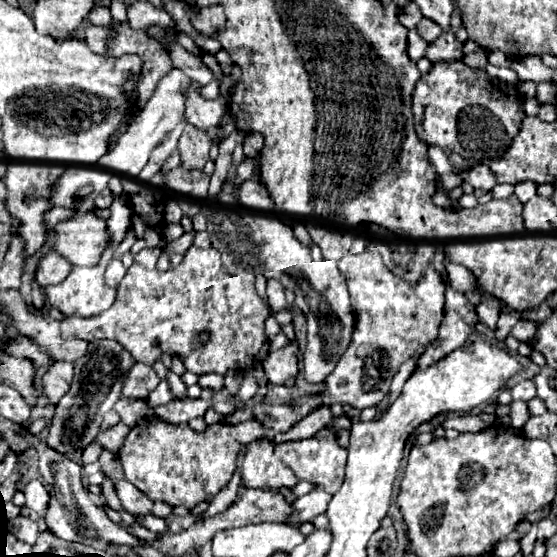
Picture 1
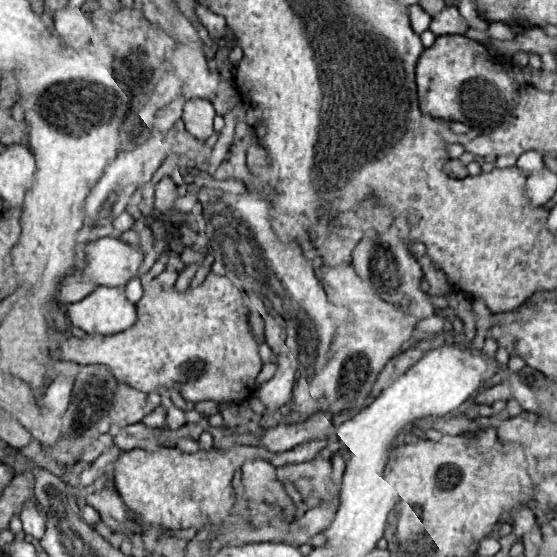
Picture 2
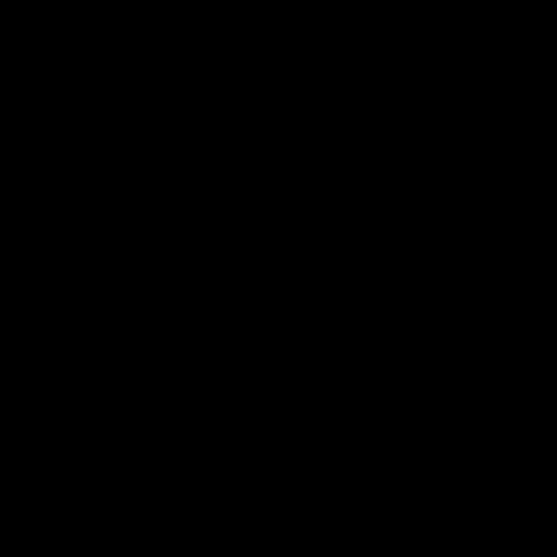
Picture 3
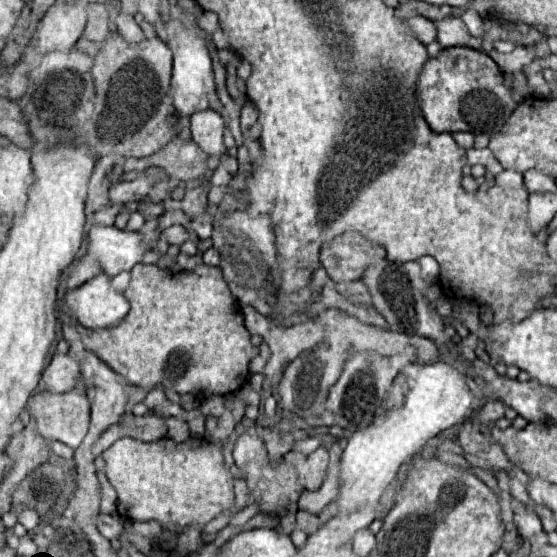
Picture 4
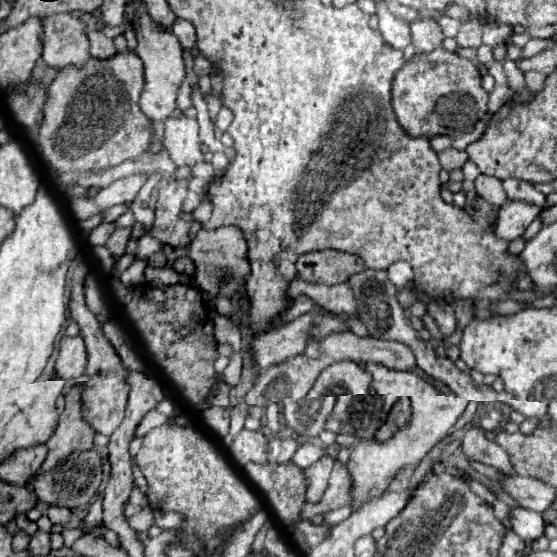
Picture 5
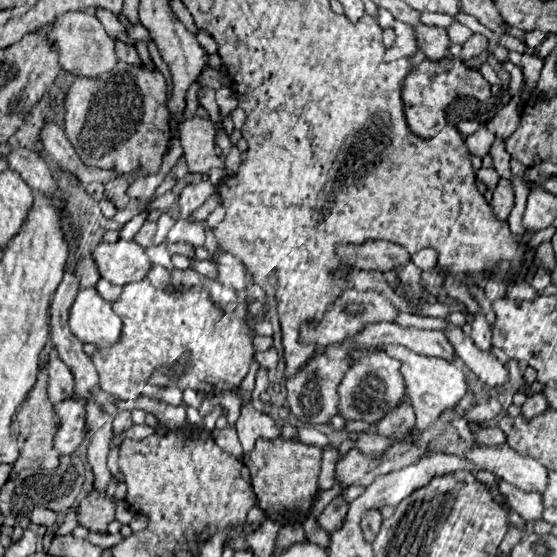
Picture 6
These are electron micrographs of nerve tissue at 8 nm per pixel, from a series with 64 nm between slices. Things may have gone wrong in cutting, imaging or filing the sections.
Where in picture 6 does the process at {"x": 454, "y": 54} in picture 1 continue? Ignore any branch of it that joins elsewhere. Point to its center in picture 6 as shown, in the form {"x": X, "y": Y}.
{"x": 434, "y": 41}

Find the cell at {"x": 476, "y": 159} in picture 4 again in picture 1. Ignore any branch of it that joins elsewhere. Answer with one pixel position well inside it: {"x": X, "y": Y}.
{"x": 481, "y": 177}

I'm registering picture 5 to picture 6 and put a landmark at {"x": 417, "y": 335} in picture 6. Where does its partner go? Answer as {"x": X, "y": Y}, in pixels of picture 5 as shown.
{"x": 384, "y": 350}

